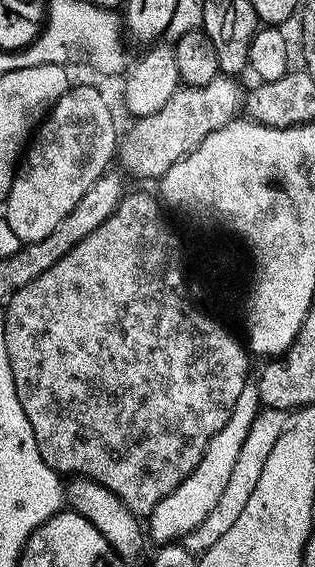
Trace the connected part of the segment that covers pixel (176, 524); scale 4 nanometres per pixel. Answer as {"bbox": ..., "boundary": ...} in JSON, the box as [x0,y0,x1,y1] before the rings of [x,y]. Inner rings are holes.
{"bbox":[149,383,261,543],"boundary":[[[249,383],[245,391],[241,391],[241,396],[237,399],[233,407],[233,415],[229,415],[229,423],[209,439],[205,447],[205,455],[201,463],[179,484],[149,515],[151,529],[149,525],[149,537],[155,543],[175,543],[187,536],[213,507],[217,507],[217,501],[221,499],[221,493],[225,491],[225,483],[229,483],[229,475],[233,475],[233,467],[237,464],[237,455],[241,455],[241,447],[245,447],[245,437],[249,435],[249,427],[253,427],[253,419],[257,419],[261,408],[259,400],[258,384]]]}

